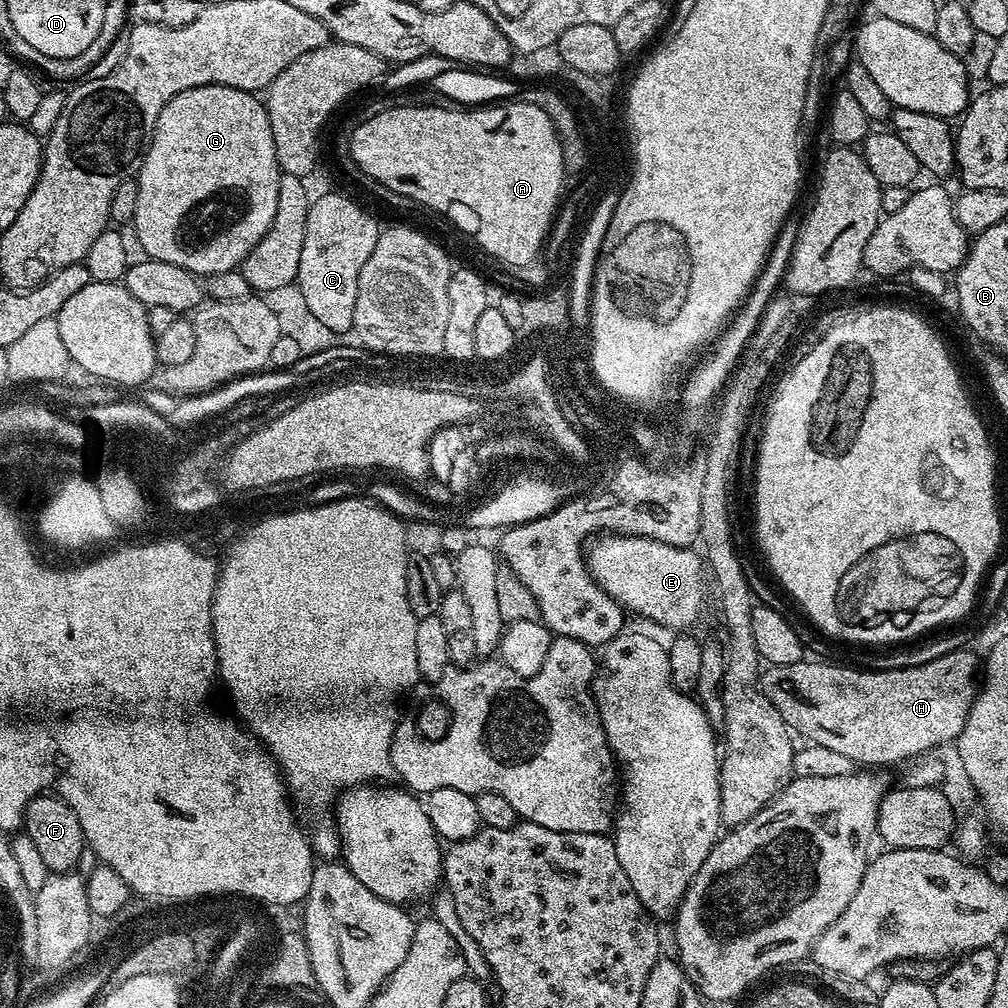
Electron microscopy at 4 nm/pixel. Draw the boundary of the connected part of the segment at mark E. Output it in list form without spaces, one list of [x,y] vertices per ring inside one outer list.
[[[604,534],[596,542],[593,548],[591,545],[587,549],[586,567],[596,579],[596,585],[606,590],[608,596],[615,598],[621,608],[629,613],[637,612],[638,615],[645,616],[646,619],[653,620],[664,628],[692,630],[692,627],[699,622],[700,615],[704,612],[704,576],[706,580],[706,564],[699,551],[691,547],[670,546],[666,542],[651,540],[648,536]]]

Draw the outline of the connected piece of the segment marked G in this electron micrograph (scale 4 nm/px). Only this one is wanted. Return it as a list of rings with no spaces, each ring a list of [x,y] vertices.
[[[207,84],[186,90],[170,102],[158,114],[156,129],[152,135],[152,143],[147,152],[144,153],[144,160],[140,164],[140,171],[136,185],[138,186],[138,210],[134,221],[136,228],[136,240],[145,257],[162,262],[174,262],[174,266],[182,266],[190,270],[198,278],[217,276],[223,272],[234,272],[243,264],[246,254],[258,246],[258,242],[266,233],[271,230],[272,223],[276,221],[278,210],[278,186],[282,171],[278,158],[275,156],[274,134],[271,133],[270,118],[265,108],[265,101],[259,95],[247,92],[246,90],[234,90],[234,86],[222,86],[221,84]]]

